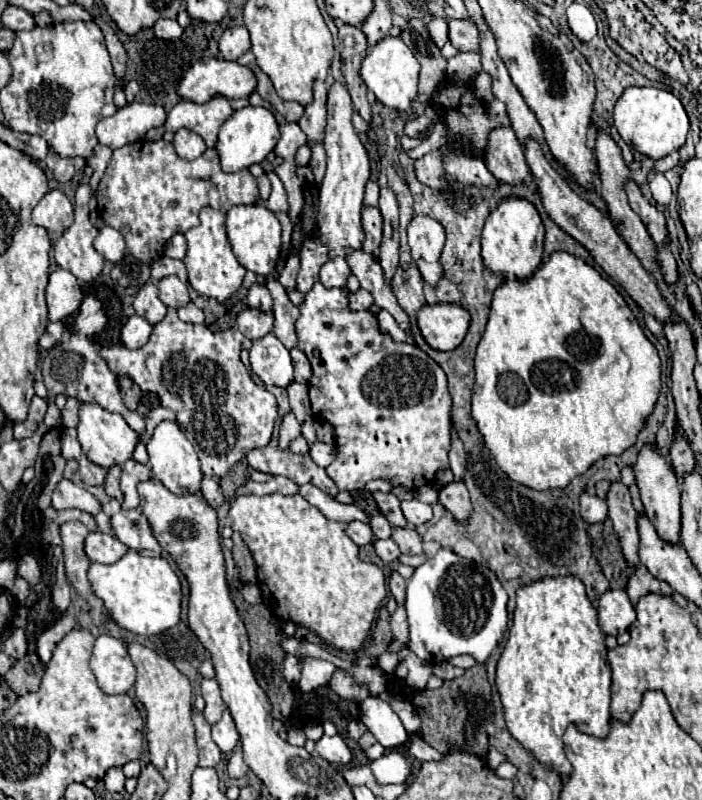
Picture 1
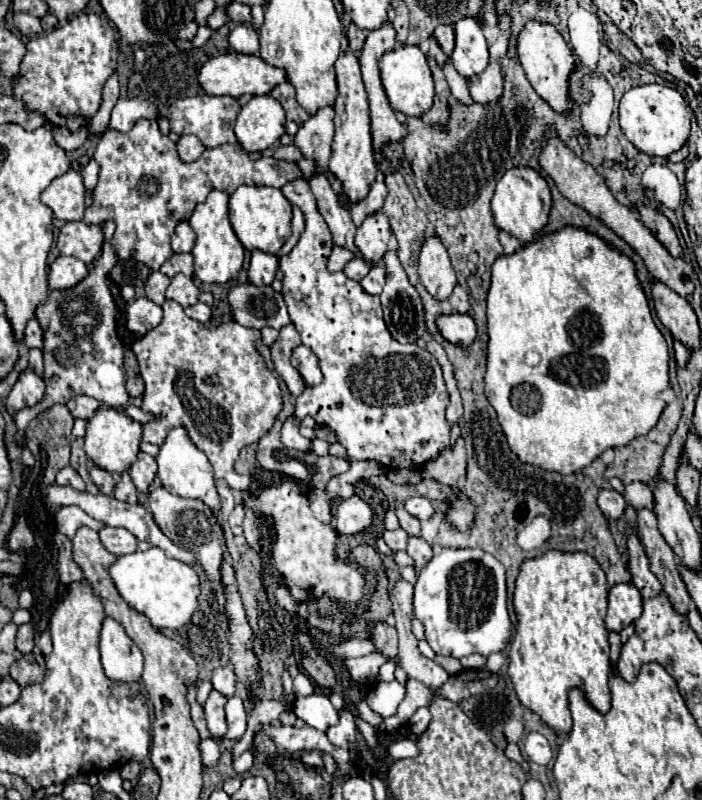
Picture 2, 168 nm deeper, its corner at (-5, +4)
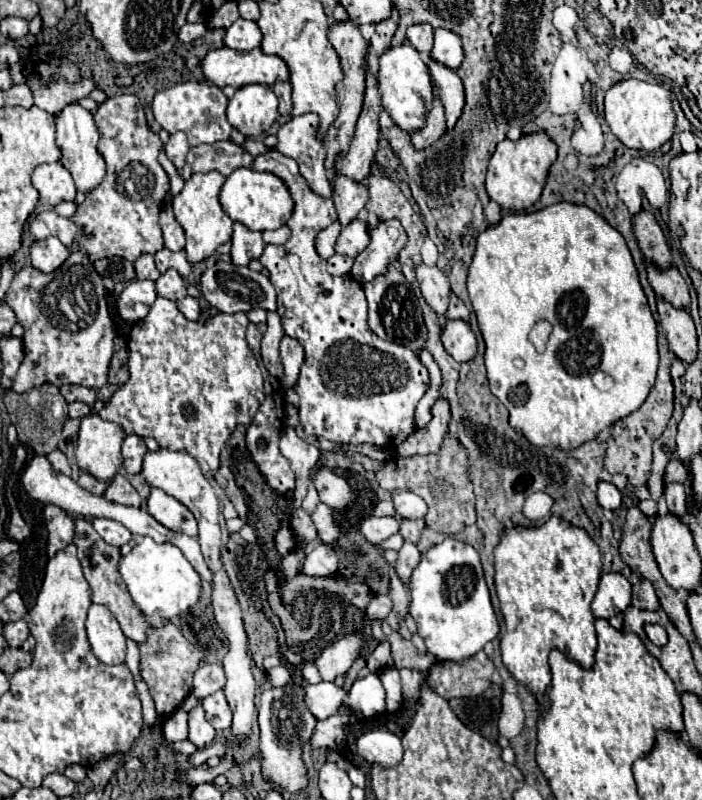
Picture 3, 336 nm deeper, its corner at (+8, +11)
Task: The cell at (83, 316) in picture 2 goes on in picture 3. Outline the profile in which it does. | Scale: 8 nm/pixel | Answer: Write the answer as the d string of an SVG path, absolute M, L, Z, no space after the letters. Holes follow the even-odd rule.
M75 251L53 273L23 267L15 273L5 303L15 311L25 329L25 359L13 379L13 391L25 393L43 383L83 385L99 391L109 381L109 361L113 355L115 325L111 321L105 287L85 251Z

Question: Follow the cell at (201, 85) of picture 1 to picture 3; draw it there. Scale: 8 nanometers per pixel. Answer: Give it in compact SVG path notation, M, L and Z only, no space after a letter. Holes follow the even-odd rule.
M221 47L215 51L209 51L203 61L201 61L201 69L207 81L211 81L217 87L225 87L225 85L233 85L235 89L245 87L245 85L273 85L275 81L287 81L289 79L289 71L283 59L275 57L275 55L265 55L259 47L251 49L251 51L235 51L229 47Z

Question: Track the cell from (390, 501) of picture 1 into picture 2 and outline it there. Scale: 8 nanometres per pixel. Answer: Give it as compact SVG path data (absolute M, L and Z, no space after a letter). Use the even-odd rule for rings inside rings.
M396 506L396 514L398 514L398 520L400 520L400 526L410 534L410 536L420 536L420 520L410 516L404 506Z

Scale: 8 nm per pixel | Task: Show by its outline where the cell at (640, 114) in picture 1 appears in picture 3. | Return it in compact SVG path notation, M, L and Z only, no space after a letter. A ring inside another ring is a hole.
M625 79L621 83L615 83L605 95L605 121L623 145L647 153L657 151L663 143L671 139L675 131L671 93L659 83L645 83L637 79Z

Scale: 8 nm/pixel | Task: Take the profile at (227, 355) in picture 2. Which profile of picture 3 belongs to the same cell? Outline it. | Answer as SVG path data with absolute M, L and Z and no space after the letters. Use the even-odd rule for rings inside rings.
M157 297L149 315L137 321L129 333L129 381L113 393L109 405L99 411L107 421L115 421L123 427L125 435L153 437L161 447L171 451L185 451L195 457L203 473L217 473L221 467L219 453L225 441L231 437L237 425L249 427L253 415L265 401L263 375L253 351L247 345L245 329L249 321L245 313L217 313L203 325L185 319L173 301Z

